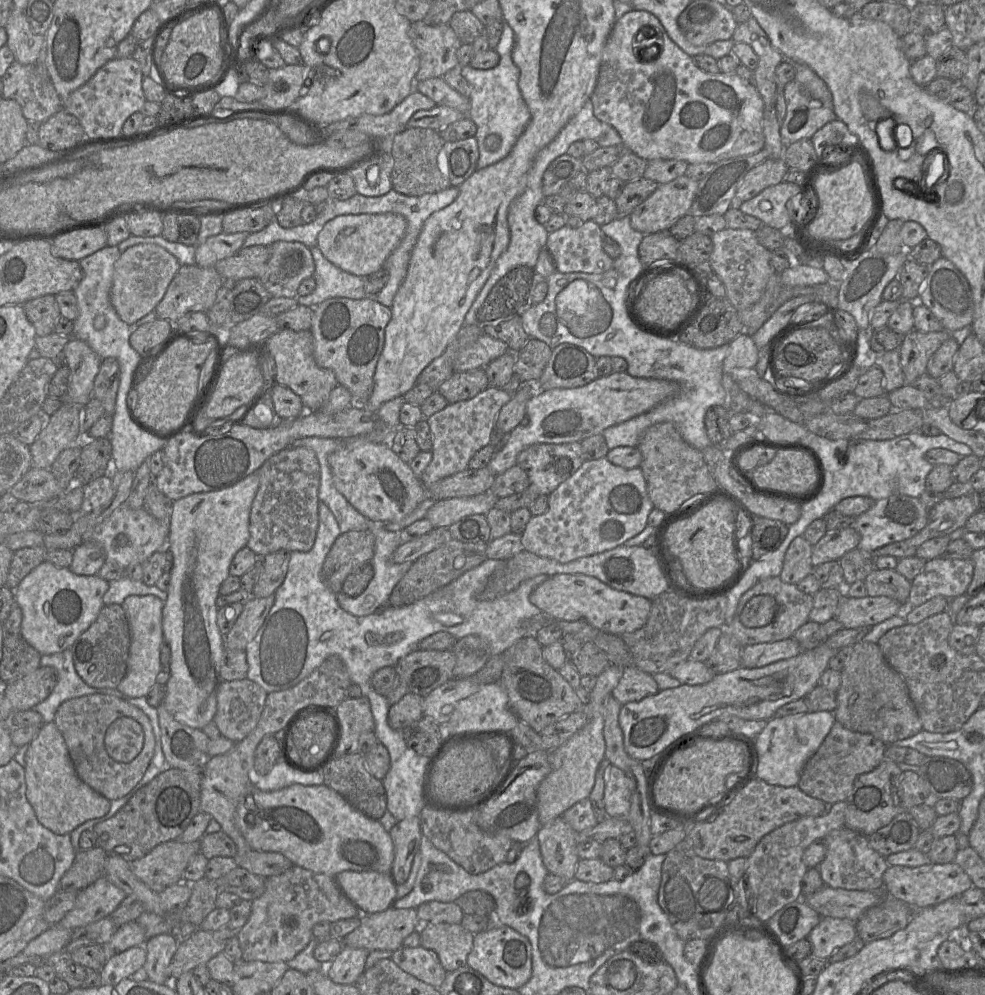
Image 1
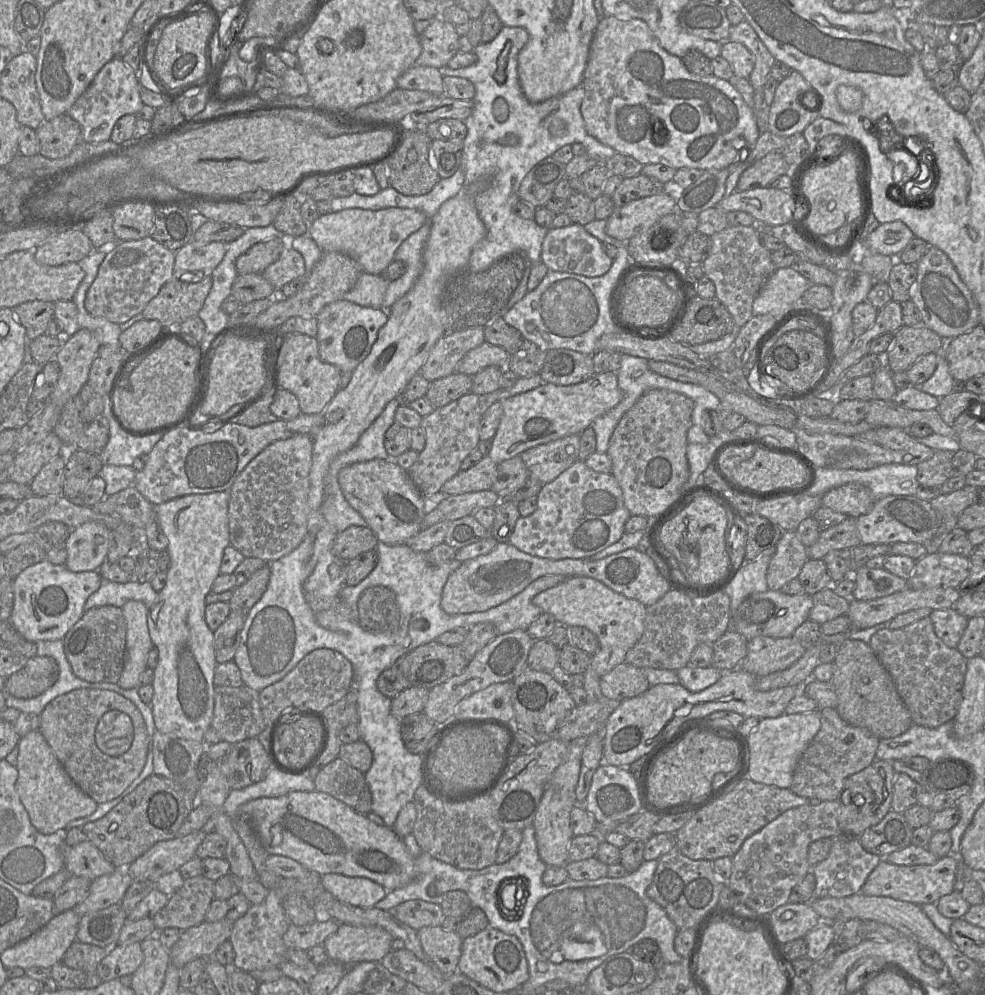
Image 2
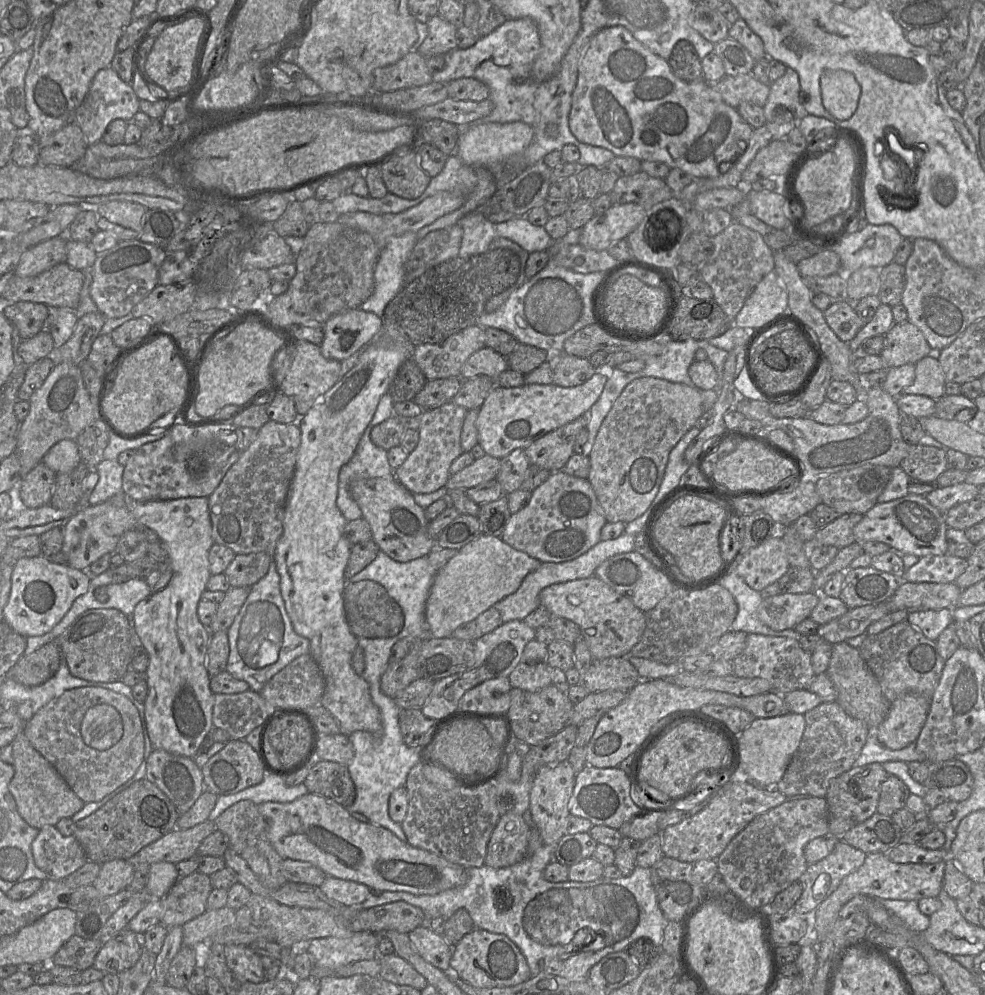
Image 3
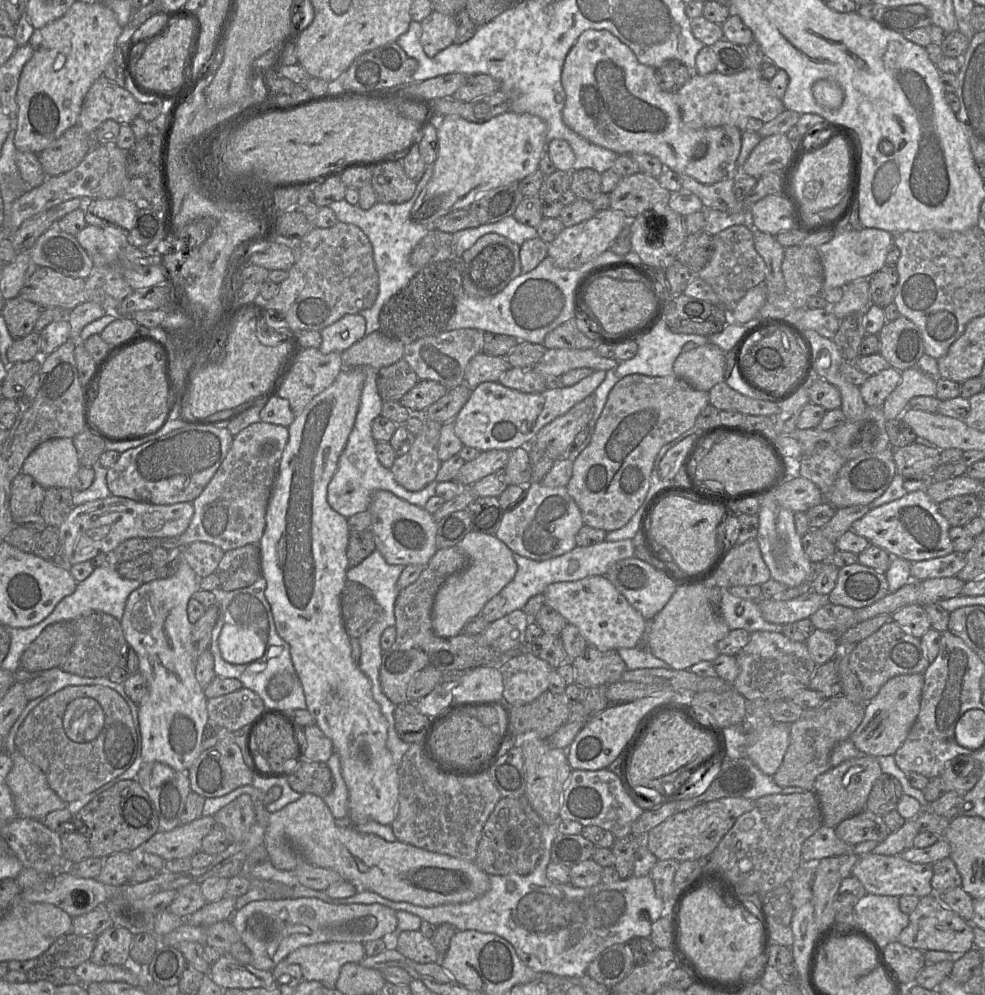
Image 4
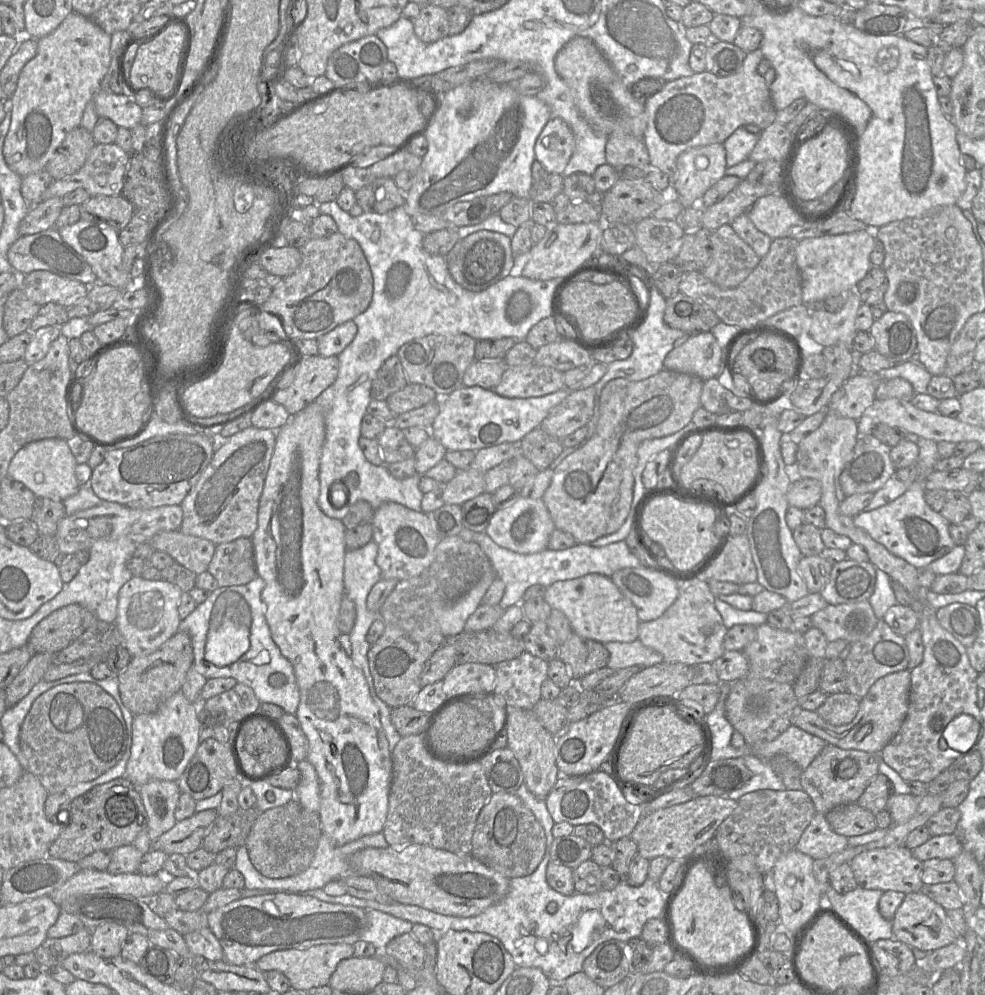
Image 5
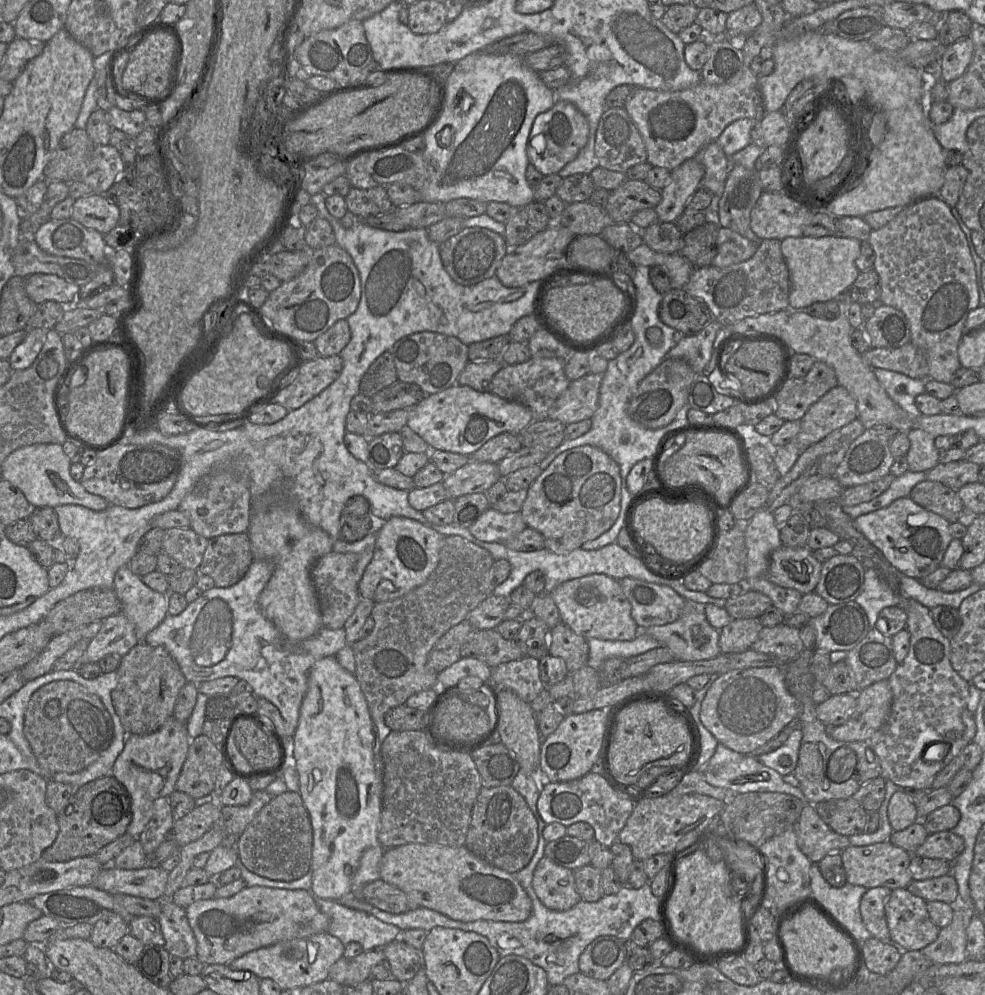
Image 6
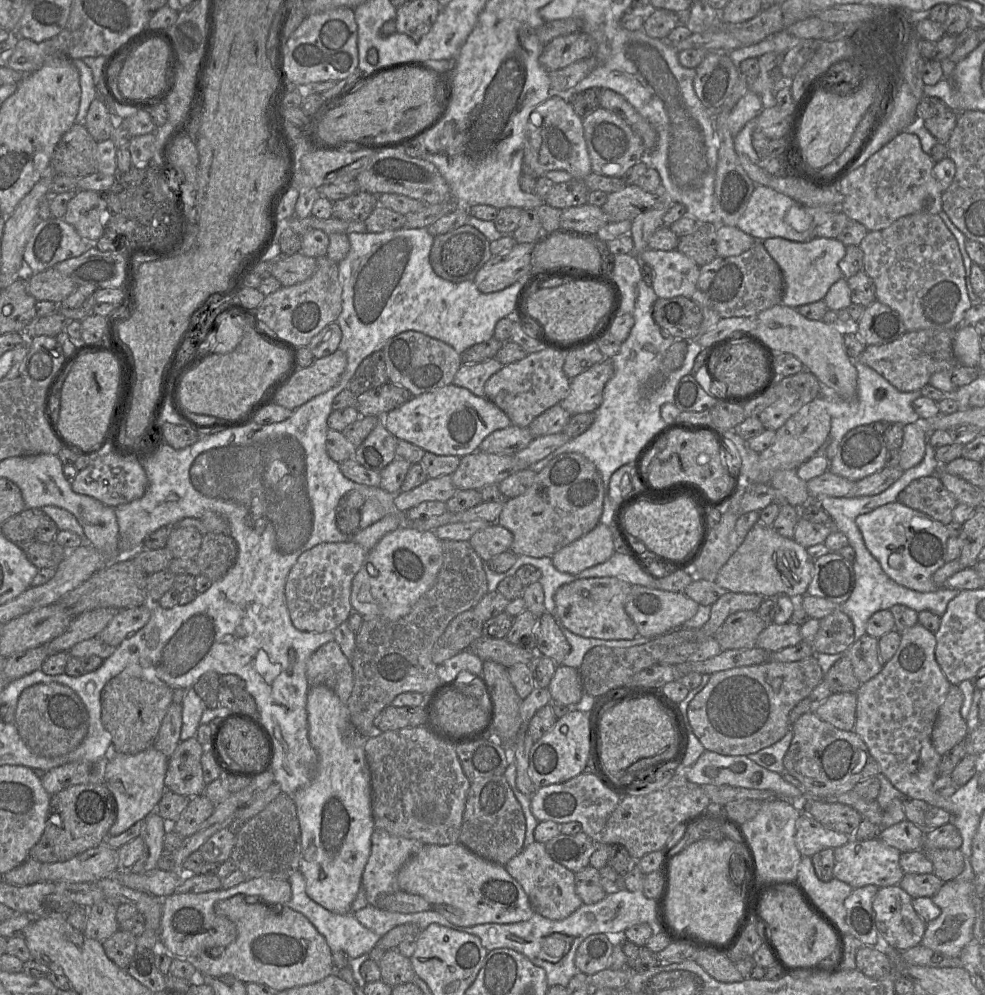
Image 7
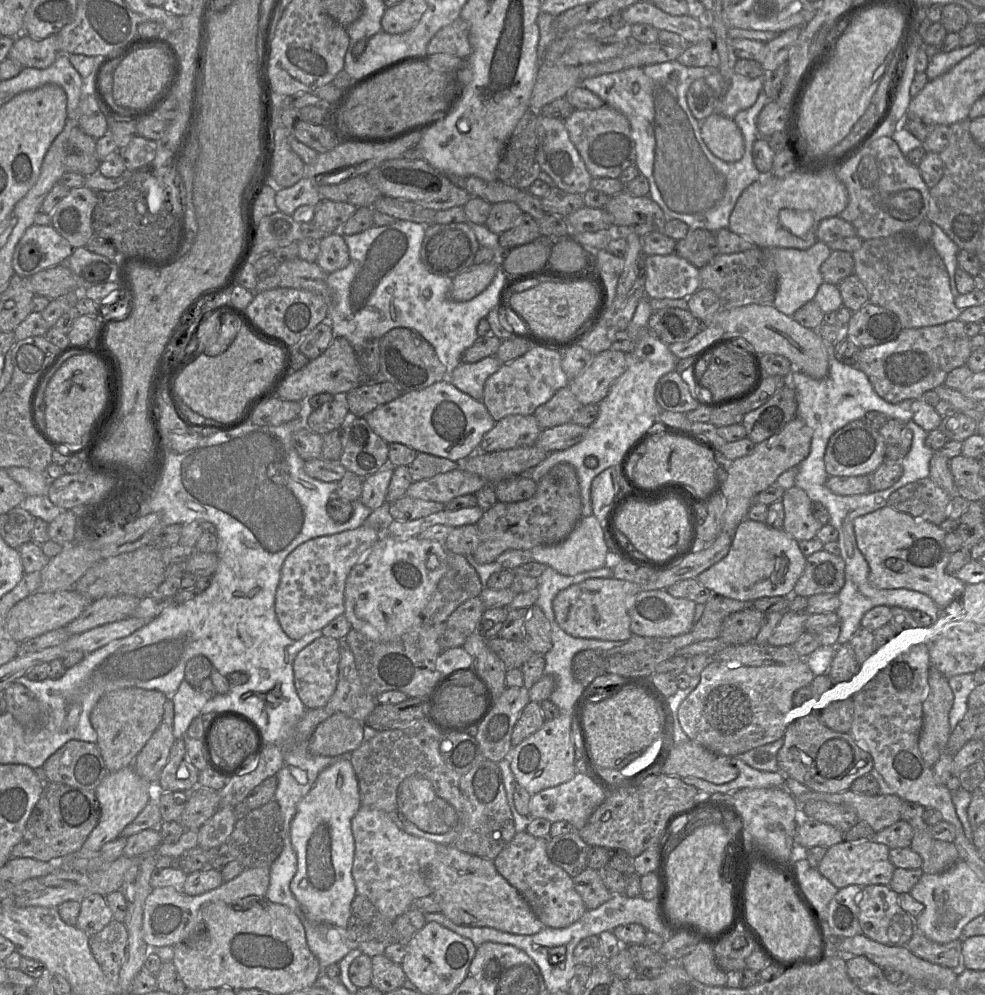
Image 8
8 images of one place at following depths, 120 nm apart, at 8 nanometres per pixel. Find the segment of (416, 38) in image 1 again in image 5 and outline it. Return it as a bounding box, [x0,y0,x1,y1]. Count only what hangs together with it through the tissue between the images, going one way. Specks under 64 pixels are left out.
[414,4,449,43]

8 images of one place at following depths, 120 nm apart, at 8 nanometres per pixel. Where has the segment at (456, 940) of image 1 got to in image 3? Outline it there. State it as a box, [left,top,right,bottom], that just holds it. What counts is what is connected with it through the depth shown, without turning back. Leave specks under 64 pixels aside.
[408,926,453,973]

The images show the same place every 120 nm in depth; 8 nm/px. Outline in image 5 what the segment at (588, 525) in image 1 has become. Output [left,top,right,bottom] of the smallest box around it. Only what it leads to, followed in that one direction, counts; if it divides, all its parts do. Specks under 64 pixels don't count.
[485,497,555,554]

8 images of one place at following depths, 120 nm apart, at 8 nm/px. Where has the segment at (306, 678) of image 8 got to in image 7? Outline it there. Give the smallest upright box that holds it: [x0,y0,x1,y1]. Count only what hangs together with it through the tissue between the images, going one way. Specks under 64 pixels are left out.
[306,640,353,704]

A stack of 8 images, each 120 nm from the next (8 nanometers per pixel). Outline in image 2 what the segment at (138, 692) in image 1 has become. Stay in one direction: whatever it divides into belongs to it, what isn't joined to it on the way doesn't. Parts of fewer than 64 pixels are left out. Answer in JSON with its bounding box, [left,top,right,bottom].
[117,600,154,689]

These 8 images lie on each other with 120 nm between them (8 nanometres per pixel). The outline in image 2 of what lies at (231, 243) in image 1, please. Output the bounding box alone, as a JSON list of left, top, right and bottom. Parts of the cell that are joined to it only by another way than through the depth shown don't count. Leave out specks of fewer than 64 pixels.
[172,241,227,283]

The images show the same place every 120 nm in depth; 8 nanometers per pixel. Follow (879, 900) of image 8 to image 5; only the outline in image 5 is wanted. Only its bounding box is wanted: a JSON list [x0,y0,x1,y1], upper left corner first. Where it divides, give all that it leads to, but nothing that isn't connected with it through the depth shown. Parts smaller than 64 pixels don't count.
[891,892,961,952]

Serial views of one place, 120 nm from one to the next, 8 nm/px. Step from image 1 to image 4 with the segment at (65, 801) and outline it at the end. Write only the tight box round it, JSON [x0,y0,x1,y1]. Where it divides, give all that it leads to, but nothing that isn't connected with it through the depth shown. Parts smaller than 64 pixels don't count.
[6,750,67,821]

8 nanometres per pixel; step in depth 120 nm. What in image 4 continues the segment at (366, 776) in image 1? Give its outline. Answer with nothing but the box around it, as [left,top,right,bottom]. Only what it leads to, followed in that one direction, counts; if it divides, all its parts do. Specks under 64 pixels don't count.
[287,761,334,798]

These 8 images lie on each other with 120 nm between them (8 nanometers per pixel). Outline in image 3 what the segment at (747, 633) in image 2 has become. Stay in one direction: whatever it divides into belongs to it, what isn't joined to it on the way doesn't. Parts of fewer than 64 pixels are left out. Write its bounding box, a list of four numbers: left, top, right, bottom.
[758,590,820,631]

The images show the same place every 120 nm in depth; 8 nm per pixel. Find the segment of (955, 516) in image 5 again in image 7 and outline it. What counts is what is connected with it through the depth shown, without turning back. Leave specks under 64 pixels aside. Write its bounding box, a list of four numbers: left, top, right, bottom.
[896,474,958,526]

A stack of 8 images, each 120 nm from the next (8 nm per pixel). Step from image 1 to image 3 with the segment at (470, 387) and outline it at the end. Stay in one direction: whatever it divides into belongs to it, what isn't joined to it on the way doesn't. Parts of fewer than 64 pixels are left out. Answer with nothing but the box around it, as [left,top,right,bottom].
[413,378,461,410]

